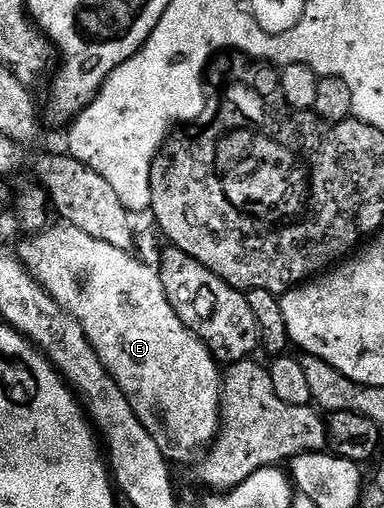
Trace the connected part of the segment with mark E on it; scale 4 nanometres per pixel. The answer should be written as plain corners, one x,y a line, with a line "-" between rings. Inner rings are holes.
66,224
59,225
57,230
48,228
42,232
36,233
34,236
27,236
27,239
20,244
17,249
17,257
23,263
35,281
40,282
47,291
53,295
59,304
67,309
77,320
77,324
81,324
81,328
85,332
85,336
89,340
89,344
93,344
93,348
97,352
97,356
101,360
101,364
105,364
105,368
113,376
113,380
120,388
127,393
128,398
143,402
148,402
151,406
159,409
159,414
163,417
163,426
167,429
167,434
180,446
183,450
199,450
210,447
214,443
221,429
221,395
223,392
223,383
221,381
220,363
211,354
210,348
199,339
197,335
189,328
185,328
185,324
181,320
181,316
177,316
177,312
173,312
173,304
169,304
169,300
165,296
165,288
159,279
159,271
154,265
146,266
143,262
138,262
134,257
134,253
119,248
113,248
111,244
101,244
101,240
93,240
93,236
89,236
85,232
81,232
81,228
76,226
68,226

